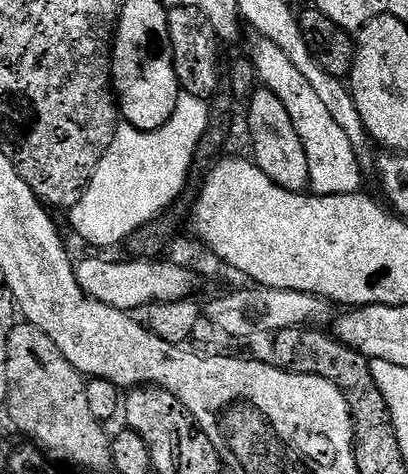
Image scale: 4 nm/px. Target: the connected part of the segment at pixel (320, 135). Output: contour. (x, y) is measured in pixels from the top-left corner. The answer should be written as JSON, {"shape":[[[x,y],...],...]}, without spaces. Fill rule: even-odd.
{"shape":[[[289,63],[281,64],[259,64],[258,79],[265,88],[272,91],[272,95],[276,95],[276,99],[280,99],[280,103],[284,103],[288,116],[304,143],[304,155],[308,155],[309,188],[320,197],[359,192],[363,188],[364,170],[358,166],[352,143],[348,143],[348,135],[344,135],[343,129],[332,119],[332,115],[328,115],[324,103],[320,103],[320,98],[316,96],[316,91],[312,91],[308,79],[304,79],[304,75],[300,75],[296,67]]]}

